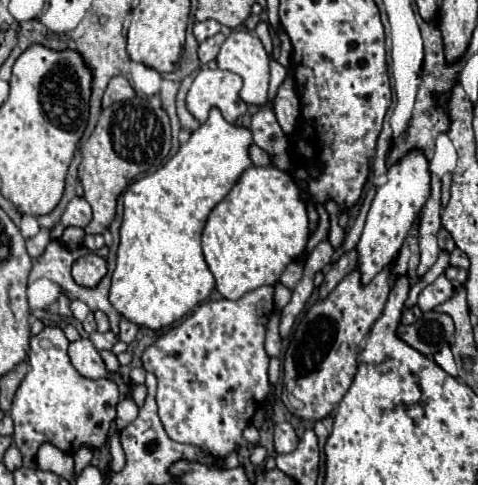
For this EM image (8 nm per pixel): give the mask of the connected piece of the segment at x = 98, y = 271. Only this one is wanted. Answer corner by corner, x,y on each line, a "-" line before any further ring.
89,253
75,261
73,279
79,285
97,285
107,273
107,261
95,253

